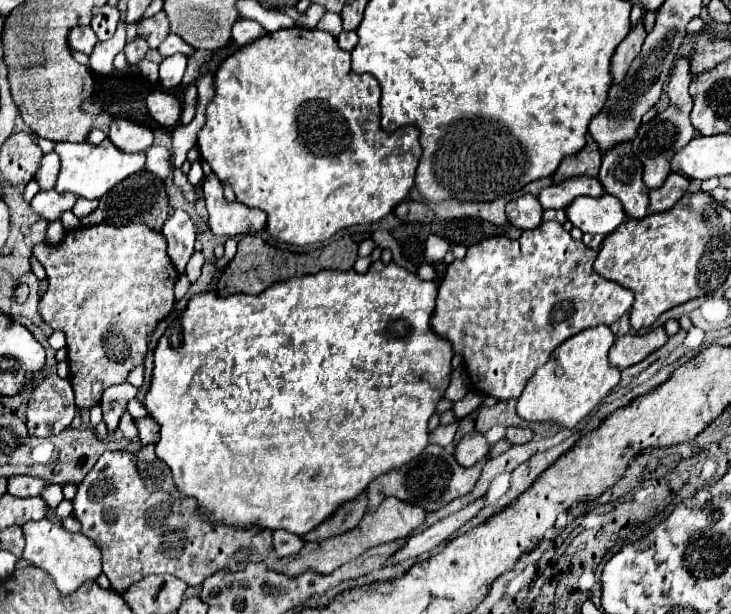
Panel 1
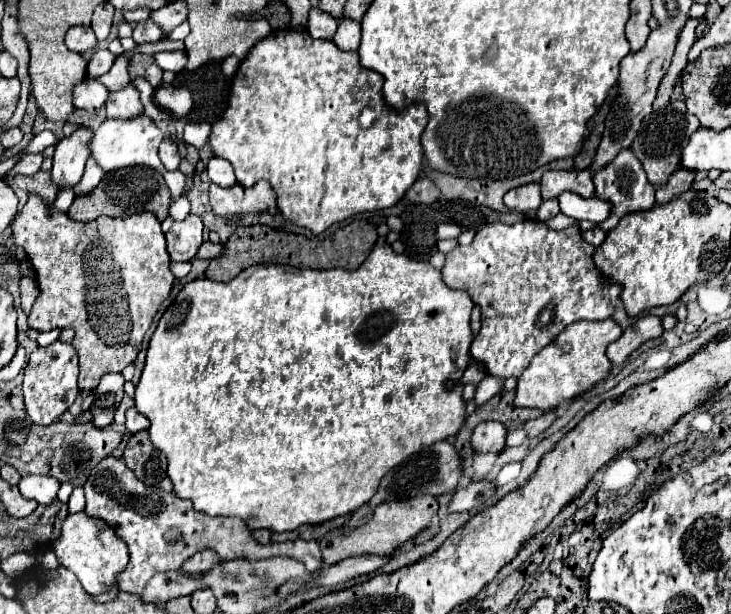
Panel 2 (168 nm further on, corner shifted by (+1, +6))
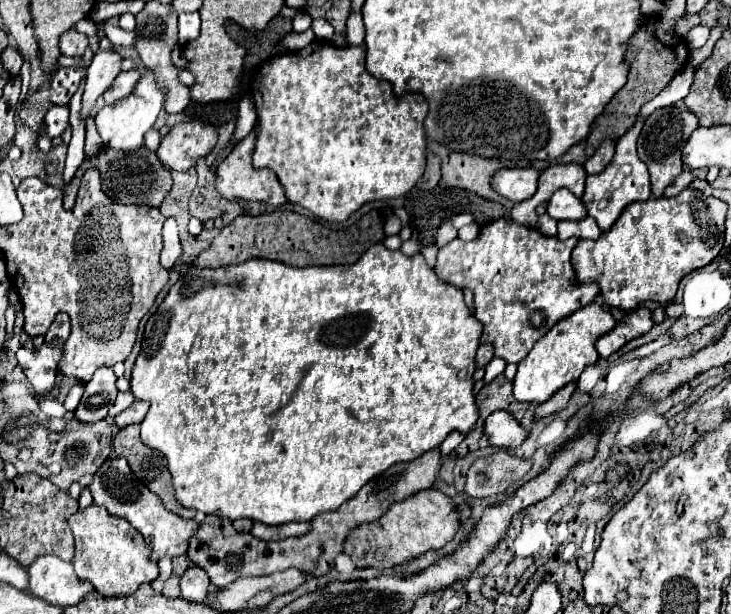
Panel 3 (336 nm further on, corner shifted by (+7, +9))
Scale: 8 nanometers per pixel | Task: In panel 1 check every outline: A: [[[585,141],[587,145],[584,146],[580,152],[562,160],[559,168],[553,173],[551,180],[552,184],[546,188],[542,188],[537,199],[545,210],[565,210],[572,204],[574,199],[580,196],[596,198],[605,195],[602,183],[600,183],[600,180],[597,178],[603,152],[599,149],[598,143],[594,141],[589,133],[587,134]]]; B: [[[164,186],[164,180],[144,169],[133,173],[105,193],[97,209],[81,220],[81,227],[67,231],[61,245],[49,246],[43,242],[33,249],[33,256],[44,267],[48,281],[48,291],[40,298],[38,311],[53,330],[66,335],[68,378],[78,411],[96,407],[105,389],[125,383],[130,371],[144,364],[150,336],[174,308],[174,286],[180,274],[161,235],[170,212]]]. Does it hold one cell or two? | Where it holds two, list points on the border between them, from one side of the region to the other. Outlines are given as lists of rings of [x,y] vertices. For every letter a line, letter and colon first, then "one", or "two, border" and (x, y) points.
A: two, border (596, 177), (588, 174), (579, 174), (568, 176), (560, 182), (552, 184)
B: two, border (81, 226), (90, 226), (100, 222), (118, 226), (128, 223), (142, 223), (160, 232)

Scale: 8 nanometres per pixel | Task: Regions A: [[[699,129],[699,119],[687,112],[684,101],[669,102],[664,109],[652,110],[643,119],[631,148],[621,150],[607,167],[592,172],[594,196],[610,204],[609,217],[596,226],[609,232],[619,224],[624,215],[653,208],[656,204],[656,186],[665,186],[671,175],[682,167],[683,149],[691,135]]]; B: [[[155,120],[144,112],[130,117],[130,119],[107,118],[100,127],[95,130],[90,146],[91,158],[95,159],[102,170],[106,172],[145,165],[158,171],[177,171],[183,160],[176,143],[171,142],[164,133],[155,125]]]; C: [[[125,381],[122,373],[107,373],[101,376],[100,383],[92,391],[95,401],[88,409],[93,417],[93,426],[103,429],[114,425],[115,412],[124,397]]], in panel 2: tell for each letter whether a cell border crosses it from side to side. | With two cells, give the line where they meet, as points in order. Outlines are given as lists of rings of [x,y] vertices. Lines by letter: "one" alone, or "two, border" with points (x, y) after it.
A: two, border (631, 148), (640, 161), (647, 179), (655, 186)
B: two, border (166, 136), (157, 149), (159, 159), (165, 168)
C: one

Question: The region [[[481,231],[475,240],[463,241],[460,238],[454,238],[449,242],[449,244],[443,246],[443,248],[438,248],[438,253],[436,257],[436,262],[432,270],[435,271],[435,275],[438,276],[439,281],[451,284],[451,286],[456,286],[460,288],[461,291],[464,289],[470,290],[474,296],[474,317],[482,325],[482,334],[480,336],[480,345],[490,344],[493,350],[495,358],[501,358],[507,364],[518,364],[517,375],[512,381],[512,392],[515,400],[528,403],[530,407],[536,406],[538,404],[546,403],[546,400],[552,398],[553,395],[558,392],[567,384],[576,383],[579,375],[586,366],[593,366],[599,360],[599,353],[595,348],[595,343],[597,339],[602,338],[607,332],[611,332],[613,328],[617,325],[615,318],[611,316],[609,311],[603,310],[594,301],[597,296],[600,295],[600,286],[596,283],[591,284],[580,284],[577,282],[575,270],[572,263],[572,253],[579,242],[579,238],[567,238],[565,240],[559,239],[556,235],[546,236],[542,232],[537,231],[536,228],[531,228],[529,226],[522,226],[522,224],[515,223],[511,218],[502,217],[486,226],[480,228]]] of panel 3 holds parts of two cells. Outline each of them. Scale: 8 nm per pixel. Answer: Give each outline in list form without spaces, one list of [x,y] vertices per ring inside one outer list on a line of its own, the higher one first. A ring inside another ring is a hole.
[[[502,217],[486,226],[475,240],[463,241],[454,238],[449,244],[438,248],[436,262],[432,270],[439,281],[470,290],[474,296],[474,317],[482,325],[480,345],[490,344],[495,358],[501,358],[507,364],[518,364],[529,354],[535,342],[554,324],[594,302],[600,295],[600,286],[596,283],[580,284],[577,282],[572,263],[572,253],[579,238],[559,239],[556,235],[546,236],[536,228],[522,226],[511,218]]]
[[[595,301],[554,324],[551,330],[535,342],[525,359],[519,362],[517,375],[512,381],[515,400],[533,407],[546,403],[567,384],[576,383],[586,366],[593,366],[600,358],[595,348],[597,339],[611,332],[616,325],[610,312],[601,309]]]

